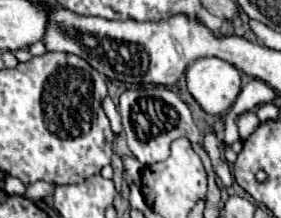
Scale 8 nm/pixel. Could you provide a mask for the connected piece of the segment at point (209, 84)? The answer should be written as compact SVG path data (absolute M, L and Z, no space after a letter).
M199 58L187 72L187 90L207 114L223 114L241 92L241 72L221 58Z

